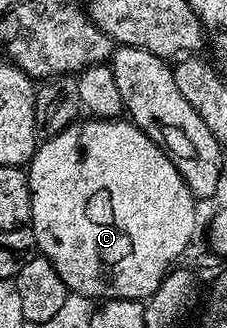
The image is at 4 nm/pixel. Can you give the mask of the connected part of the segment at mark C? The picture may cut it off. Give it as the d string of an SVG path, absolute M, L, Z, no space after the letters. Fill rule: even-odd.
M80 118L75 124L66 126L57 136L49 136L37 147L26 168L28 185L32 191L32 219L30 227L39 255L46 257L58 270L58 278L66 285L69 293L89 298L104 300L138 300L147 301L158 290L158 286L168 275L170 269L183 257L184 251L193 243L192 235L196 232L196 204L192 192L186 186L182 174L170 162L167 152L163 152L141 128L136 127L127 118Z

